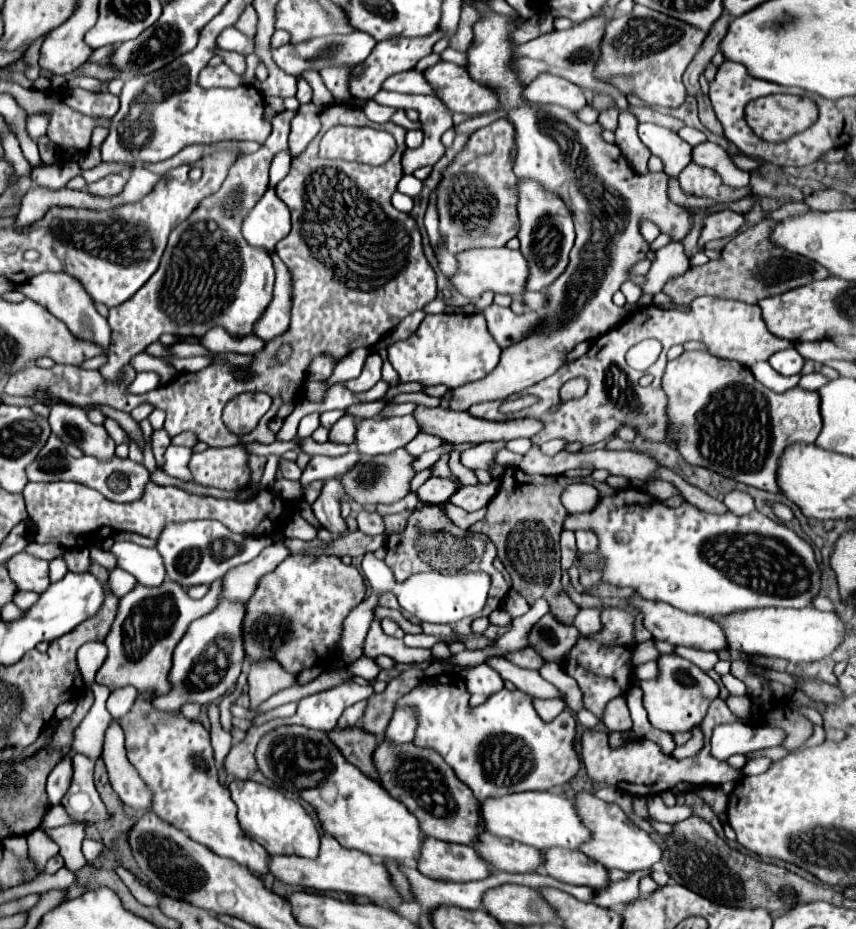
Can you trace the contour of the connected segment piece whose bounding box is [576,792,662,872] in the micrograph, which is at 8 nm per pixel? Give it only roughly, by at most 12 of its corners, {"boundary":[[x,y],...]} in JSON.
{"boundary":[[590,792],[576,808],[580,846],[606,868],[652,870],[662,848],[618,804]]}

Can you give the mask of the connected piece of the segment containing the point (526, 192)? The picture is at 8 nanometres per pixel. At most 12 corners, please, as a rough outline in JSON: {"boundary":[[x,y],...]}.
{"boundary":[[518,180],[526,290],[568,266],[572,214],[536,180]]}

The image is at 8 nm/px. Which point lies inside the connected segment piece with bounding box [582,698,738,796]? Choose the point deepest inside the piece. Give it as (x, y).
(642, 763)

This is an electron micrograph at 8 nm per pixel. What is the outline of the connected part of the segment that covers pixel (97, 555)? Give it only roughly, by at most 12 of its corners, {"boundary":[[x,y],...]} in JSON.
{"boundary":[[90,548],[92,562],[104,568],[114,568],[116,558],[110,552]]}

